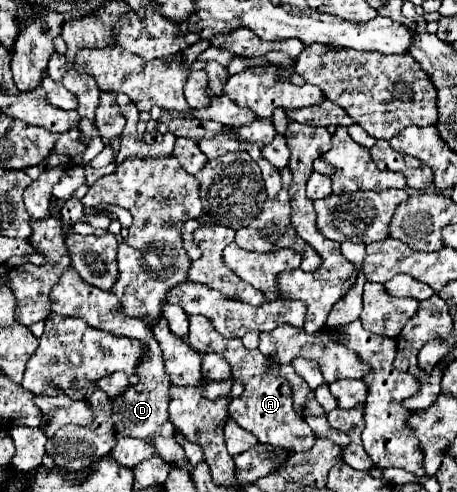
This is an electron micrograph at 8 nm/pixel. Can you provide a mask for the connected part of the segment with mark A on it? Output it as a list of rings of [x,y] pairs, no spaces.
[[[190,317],[188,343],[202,355],[204,353],[222,355],[232,365],[232,379],[242,381],[246,385],[244,393],[230,403],[230,417],[240,427],[254,433],[260,443],[286,447],[286,449],[292,449],[294,453],[312,449],[316,437],[312,429],[308,427],[308,423],[294,411],[292,387],[288,385],[288,381],[284,381],[284,377],[280,377],[280,365],[276,365],[274,361],[268,361],[268,357],[264,357],[258,349],[256,351],[246,349],[240,339],[220,337],[220,333],[212,329],[212,323],[206,317]]]

